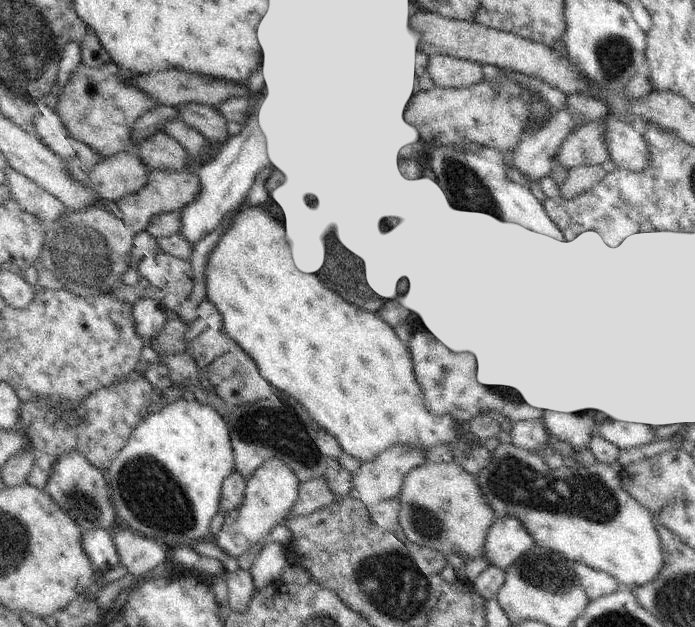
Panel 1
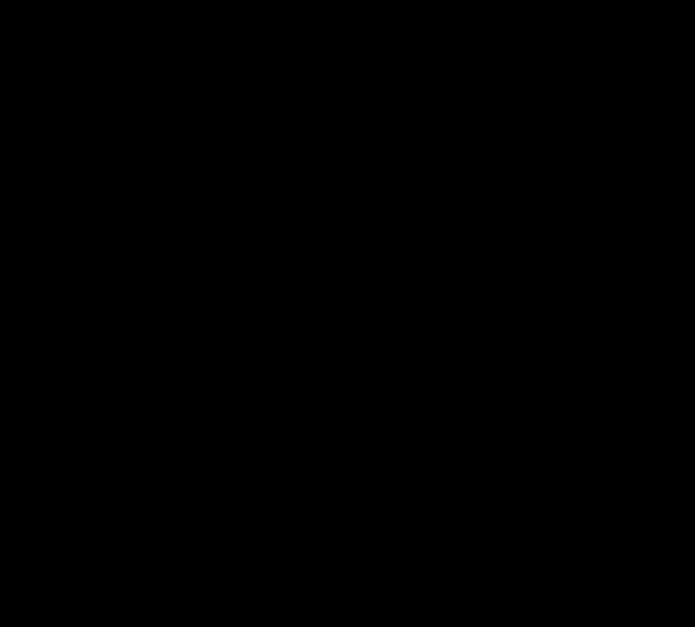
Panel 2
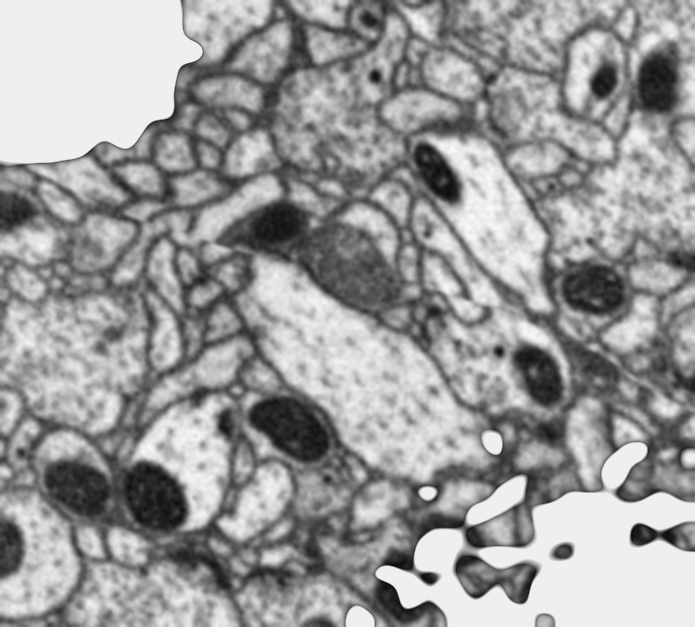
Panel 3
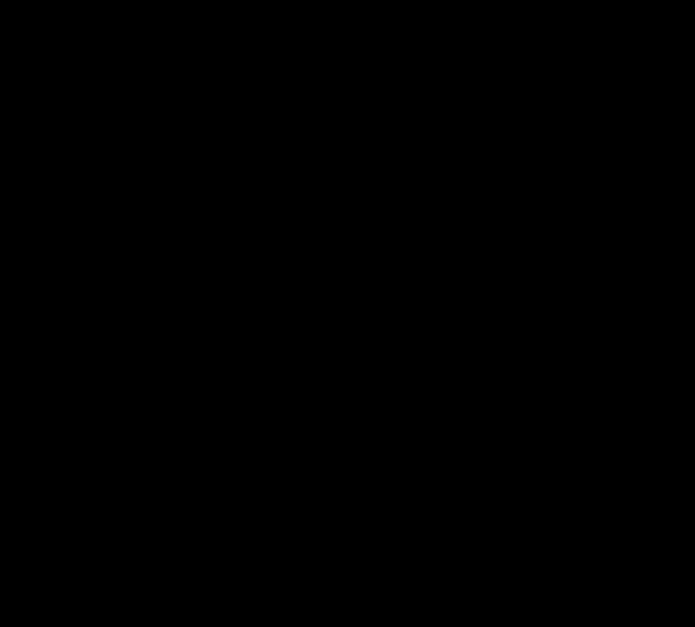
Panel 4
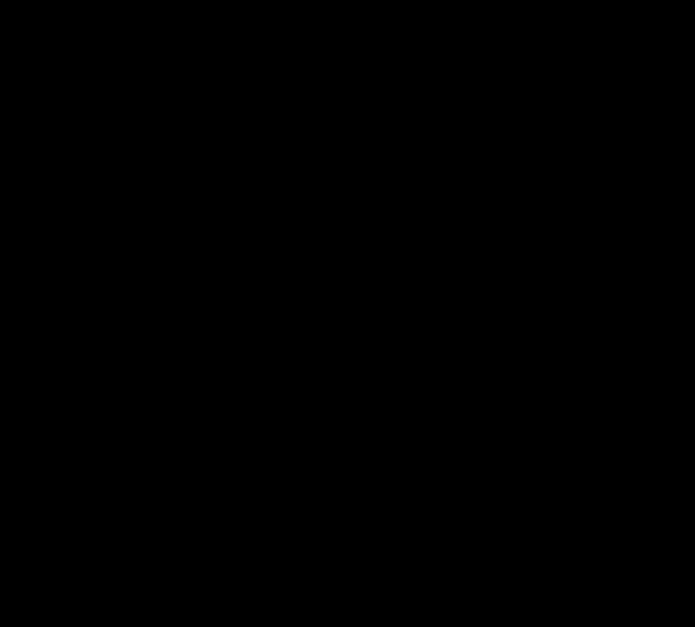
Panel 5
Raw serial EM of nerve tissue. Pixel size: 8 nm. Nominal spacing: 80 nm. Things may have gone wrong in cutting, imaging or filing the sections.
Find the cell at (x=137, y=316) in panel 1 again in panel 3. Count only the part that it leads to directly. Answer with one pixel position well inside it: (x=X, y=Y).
(x=166, y=344)

